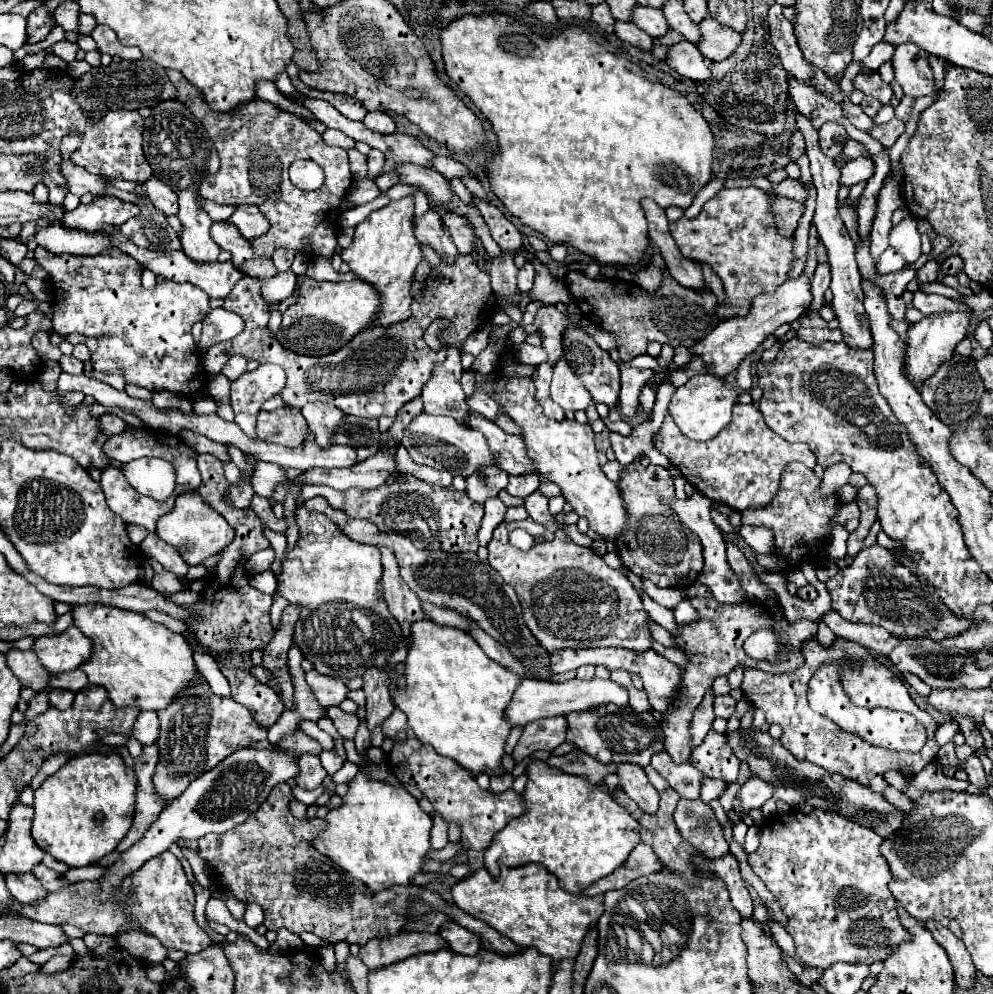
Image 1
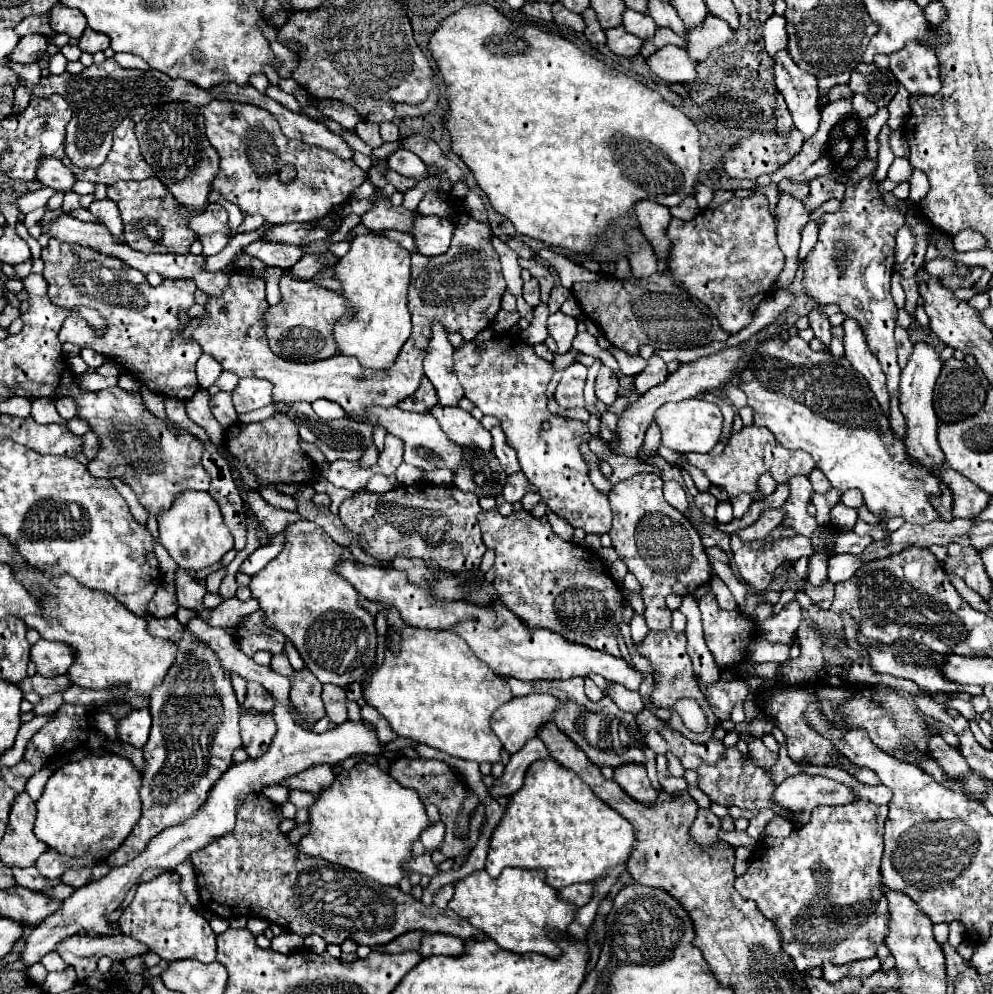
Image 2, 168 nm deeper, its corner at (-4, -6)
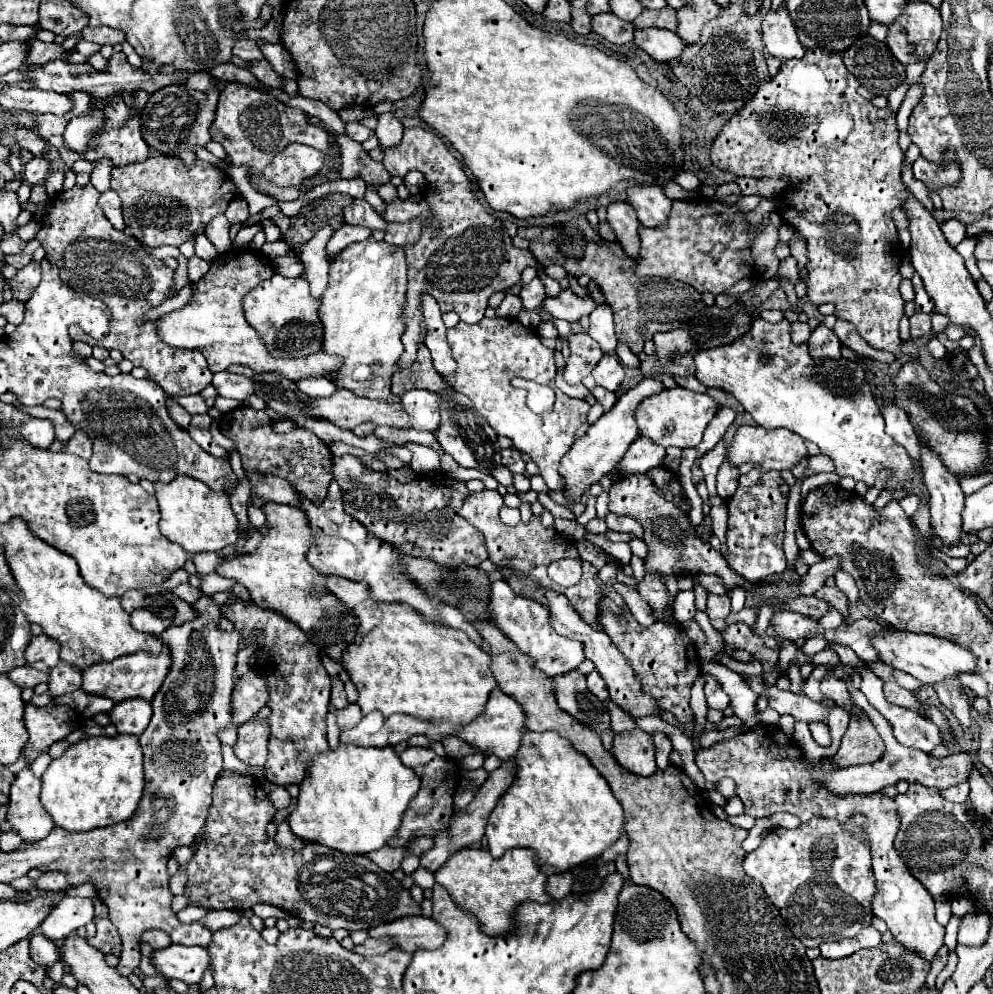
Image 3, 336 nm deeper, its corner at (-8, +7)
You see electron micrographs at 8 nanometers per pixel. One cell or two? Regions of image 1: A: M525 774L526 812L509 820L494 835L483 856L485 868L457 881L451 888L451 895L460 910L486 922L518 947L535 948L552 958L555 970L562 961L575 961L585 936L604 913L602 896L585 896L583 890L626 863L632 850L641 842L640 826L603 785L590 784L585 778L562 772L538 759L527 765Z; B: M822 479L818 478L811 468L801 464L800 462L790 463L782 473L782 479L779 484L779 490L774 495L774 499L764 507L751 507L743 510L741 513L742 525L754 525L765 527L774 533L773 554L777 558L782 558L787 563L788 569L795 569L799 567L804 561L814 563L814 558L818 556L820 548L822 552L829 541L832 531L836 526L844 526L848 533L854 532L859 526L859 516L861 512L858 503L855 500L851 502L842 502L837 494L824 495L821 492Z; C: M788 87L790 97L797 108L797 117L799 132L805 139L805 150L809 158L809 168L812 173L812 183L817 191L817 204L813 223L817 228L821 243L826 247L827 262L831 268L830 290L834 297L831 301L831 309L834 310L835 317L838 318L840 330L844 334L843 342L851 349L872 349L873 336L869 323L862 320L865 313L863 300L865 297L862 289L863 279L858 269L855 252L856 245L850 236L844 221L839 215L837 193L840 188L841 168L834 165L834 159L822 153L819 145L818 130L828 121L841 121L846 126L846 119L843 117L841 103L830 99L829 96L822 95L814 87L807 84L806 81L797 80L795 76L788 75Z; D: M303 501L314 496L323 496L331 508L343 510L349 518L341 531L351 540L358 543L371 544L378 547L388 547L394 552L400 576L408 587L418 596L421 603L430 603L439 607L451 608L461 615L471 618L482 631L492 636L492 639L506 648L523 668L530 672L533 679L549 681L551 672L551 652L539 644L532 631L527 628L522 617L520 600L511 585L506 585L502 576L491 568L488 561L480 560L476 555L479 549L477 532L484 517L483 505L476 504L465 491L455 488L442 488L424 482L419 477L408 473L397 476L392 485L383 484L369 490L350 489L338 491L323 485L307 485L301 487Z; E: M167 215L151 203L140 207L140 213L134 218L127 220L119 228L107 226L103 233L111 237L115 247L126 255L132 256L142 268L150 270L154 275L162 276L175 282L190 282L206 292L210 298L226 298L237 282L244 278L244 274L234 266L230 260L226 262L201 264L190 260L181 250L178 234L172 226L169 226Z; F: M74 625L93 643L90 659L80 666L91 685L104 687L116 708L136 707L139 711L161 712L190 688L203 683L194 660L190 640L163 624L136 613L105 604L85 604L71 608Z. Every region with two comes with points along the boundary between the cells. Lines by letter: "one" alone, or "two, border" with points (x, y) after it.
A: two, border (484, 869), (496, 877), (503, 866), (540, 863), (557, 878), (563, 888), (581, 894)
B: one
C: two, border (797, 113), (800, 112), (817, 131)
D: two, border (351, 519), (369, 519), (381, 531), (405, 535), (419, 548), (475, 552)
E: two, border (119, 228), (118, 230), (126, 238), (135, 245), (145, 249), (158, 252), (180, 249)
F: one

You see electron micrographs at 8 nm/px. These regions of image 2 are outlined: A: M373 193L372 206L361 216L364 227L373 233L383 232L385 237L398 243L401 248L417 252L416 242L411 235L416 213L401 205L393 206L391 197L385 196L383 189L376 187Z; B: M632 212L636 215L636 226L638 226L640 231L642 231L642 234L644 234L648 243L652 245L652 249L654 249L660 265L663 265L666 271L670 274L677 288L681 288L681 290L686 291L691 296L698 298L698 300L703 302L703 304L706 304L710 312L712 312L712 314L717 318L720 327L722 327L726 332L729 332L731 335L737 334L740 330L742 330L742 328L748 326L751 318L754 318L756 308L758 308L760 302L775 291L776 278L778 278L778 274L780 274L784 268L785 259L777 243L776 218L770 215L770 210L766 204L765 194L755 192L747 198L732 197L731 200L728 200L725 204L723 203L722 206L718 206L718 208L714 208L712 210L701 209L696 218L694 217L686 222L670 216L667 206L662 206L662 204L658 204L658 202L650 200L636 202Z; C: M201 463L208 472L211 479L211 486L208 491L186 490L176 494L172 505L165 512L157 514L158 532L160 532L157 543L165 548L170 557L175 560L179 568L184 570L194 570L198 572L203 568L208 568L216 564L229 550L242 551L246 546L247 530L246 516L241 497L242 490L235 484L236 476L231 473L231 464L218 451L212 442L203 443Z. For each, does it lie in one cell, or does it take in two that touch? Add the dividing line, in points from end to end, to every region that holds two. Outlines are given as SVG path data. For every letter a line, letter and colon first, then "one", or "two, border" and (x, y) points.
A: two, border (383, 232), (387, 228), (393, 228), (410, 233)
B: two, border (673, 217), (666, 229), (665, 235), (669, 240), (669, 249), (663, 264)
C: two, border (208, 491), (209, 495), (219, 505), (223, 523), (233, 537), (234, 547)

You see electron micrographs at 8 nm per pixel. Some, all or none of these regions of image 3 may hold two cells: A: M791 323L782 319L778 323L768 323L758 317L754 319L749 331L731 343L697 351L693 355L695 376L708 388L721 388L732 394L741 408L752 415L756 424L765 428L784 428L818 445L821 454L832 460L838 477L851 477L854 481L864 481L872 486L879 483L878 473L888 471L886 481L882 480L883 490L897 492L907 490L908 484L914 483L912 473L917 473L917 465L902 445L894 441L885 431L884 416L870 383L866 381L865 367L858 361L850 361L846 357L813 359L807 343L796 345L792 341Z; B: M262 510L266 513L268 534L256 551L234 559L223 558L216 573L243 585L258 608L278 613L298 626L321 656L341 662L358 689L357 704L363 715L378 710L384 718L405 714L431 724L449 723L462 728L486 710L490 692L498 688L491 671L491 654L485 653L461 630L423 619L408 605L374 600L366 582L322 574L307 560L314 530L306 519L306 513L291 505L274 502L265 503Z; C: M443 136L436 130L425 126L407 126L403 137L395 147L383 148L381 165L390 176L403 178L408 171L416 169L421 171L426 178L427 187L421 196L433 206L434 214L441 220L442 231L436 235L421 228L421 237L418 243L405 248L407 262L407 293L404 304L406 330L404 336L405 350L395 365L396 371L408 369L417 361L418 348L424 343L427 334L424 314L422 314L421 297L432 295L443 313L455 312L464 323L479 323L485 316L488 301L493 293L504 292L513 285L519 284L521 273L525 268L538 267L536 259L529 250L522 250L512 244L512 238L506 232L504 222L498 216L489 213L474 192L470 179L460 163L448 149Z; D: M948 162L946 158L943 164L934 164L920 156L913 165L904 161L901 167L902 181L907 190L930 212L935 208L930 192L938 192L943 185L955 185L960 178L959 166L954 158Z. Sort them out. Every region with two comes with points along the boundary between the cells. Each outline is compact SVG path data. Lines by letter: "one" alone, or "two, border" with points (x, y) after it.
A: one
B: two, border (327, 575), (325, 586), (350, 608), (358, 621), (358, 633), (344, 650), (341, 662)
C: one
D: two, border (911, 165), (910, 172), (925, 185), (929, 192)

